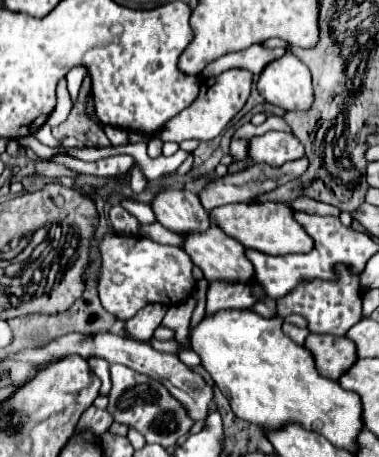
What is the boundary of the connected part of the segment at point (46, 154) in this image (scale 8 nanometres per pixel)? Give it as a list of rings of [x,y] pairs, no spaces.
[[[29,135],[29,137],[21,137],[21,139],[17,139],[21,145],[29,145],[41,159],[49,159],[51,155],[57,153],[59,149],[53,147],[47,147],[47,145],[43,145],[43,143],[39,143],[33,135]]]

